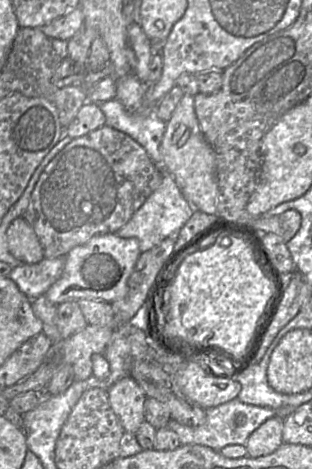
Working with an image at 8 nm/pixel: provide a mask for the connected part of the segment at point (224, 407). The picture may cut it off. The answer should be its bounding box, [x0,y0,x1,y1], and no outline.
[167,398,276,452]

